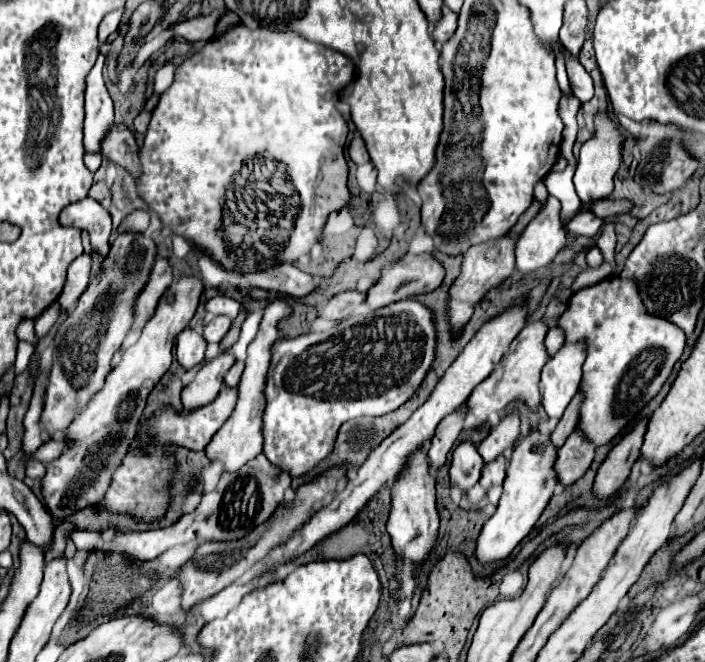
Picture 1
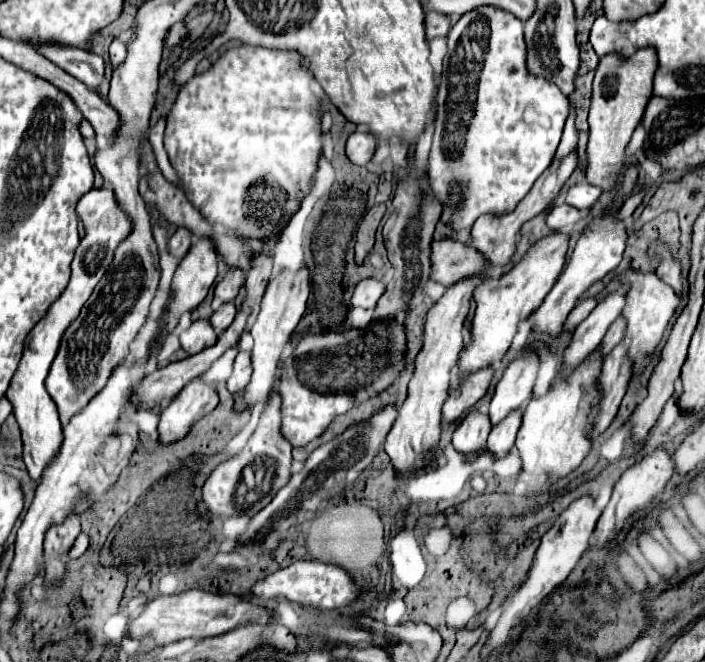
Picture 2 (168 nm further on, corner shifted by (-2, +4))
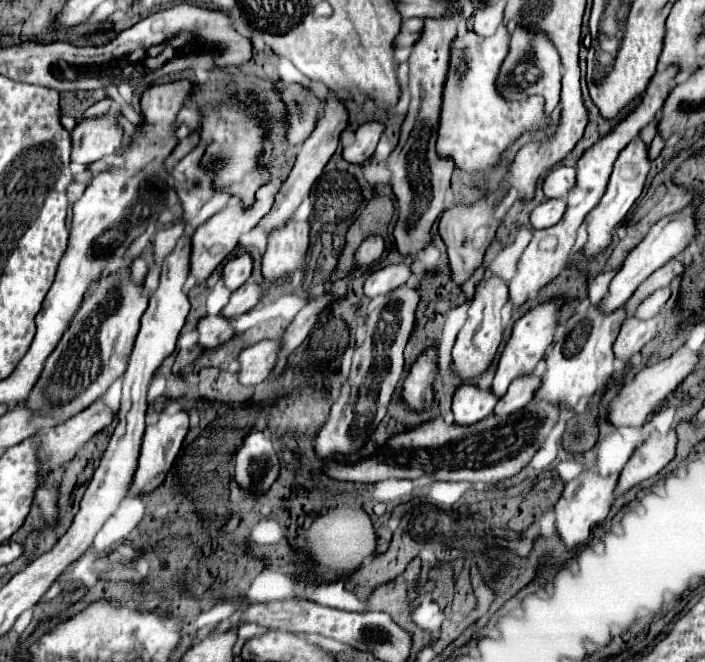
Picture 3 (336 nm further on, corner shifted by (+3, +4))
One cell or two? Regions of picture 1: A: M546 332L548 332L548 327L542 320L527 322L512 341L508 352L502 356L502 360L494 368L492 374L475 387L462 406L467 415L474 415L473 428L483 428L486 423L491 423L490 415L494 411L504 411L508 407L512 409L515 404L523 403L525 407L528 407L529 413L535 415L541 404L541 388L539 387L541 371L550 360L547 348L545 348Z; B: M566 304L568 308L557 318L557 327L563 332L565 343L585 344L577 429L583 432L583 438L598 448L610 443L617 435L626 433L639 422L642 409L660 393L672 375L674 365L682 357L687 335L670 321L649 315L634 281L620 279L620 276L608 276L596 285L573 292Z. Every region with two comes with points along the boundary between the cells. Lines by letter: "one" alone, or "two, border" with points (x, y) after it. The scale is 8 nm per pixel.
A: one
B: one

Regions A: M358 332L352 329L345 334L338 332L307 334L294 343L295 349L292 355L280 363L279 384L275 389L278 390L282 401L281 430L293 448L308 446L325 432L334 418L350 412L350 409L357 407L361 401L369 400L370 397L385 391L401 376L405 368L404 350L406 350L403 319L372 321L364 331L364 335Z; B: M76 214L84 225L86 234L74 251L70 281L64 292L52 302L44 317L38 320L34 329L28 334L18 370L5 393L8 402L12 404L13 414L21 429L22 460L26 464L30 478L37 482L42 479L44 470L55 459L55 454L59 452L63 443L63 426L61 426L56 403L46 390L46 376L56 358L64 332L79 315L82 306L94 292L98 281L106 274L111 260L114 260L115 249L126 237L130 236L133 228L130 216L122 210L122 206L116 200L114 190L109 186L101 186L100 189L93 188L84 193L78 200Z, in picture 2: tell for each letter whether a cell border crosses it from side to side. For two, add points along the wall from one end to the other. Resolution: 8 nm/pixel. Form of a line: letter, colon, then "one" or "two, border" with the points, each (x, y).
A: one
B: one

